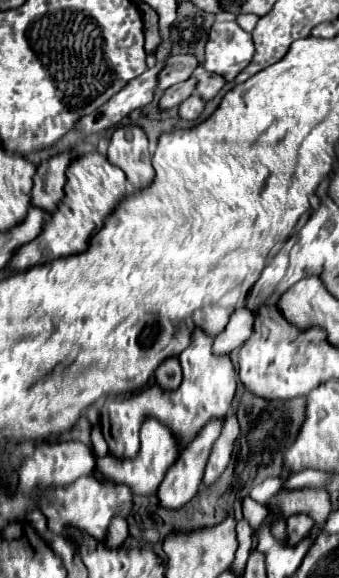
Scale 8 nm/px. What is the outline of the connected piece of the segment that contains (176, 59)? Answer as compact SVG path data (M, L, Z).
M185 53L185 55L171 55L165 69L161 71L161 77L159 77L159 89L165 91L169 89L171 85L175 83L181 83L181 81L187 81L193 71L197 69L199 61L195 55L191 53Z

